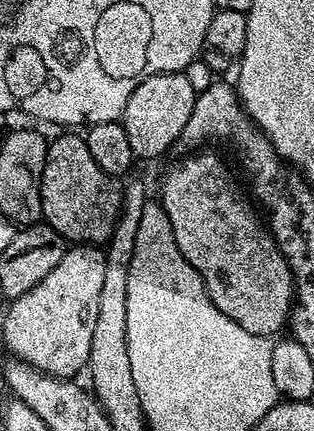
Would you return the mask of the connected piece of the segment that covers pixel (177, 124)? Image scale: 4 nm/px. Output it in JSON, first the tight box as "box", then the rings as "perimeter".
{"box":[120,72,195,160],"perimeter":[[[161,72],[138,81],[120,121],[135,157],[150,160],[153,156],[162,156],[174,143],[182,140],[184,126],[188,126],[188,118],[192,118],[195,95],[184,72]]]}

